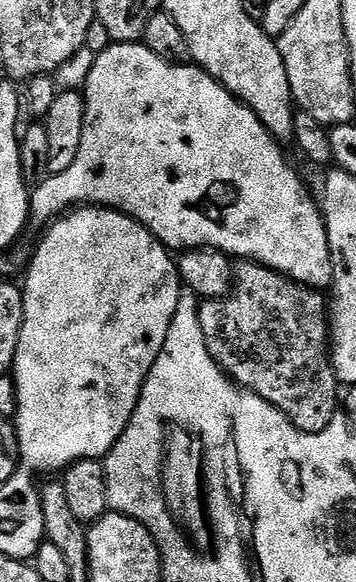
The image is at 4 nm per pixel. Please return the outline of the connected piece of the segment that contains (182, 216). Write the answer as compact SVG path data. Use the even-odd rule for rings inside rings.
M113 43L108 49L96 54L89 66L89 78L86 79L83 92L85 95L85 122L83 123L83 143L79 143L79 155L75 155L75 163L67 167L67 171L46 176L32 190L29 198L29 219L32 228L44 230L58 217L70 212L74 207L108 207L118 209L133 217L151 235L155 235L162 245L170 251L186 249L212 249L228 255L233 259L258 261L269 269L287 275L301 285L310 285L318 291L325 291L333 284L333 260L329 254L329 236L325 230L325 219L321 215L318 202L305 190L299 174L293 170L291 162L285 158L282 142L263 127L263 123L245 106L238 97L231 95L210 73L205 73L192 63L174 63L159 59L143 43Z

